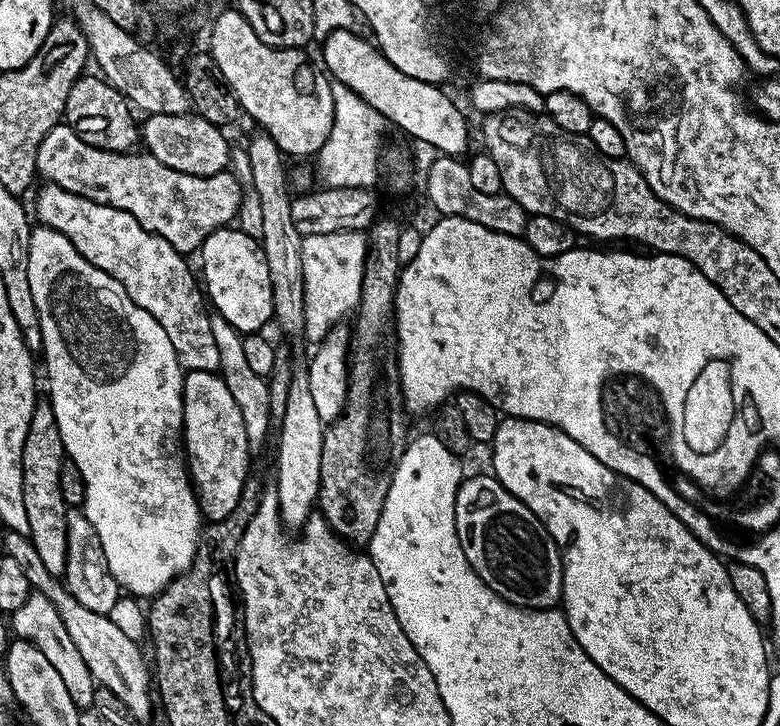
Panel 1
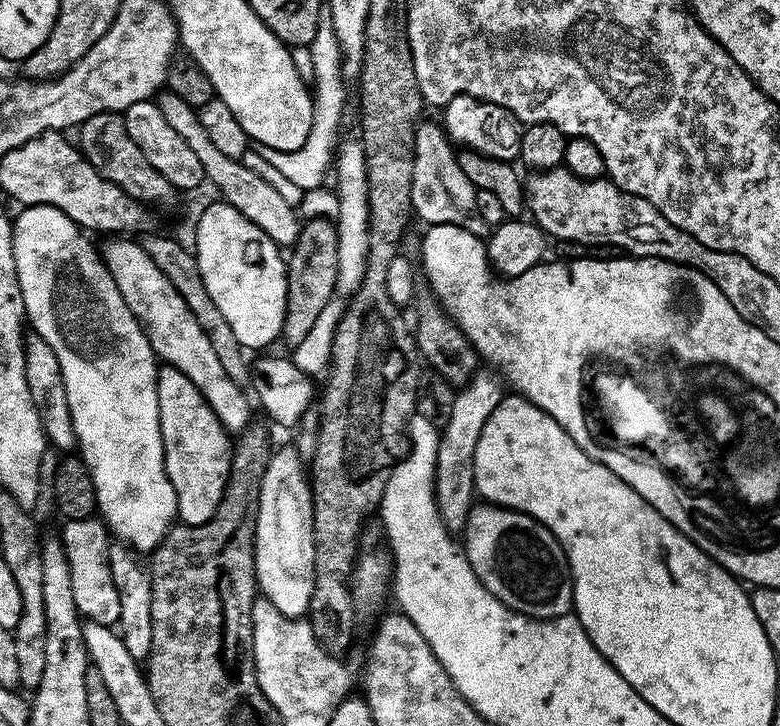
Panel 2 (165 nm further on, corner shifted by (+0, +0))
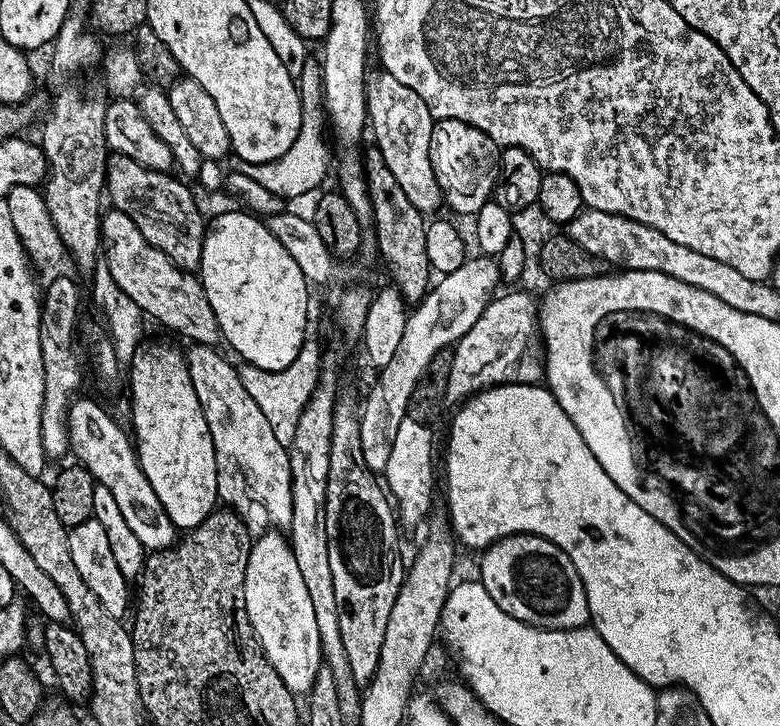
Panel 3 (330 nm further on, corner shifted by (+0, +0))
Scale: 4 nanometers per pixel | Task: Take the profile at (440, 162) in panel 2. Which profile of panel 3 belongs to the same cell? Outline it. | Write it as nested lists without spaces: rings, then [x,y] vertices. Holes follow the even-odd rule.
[[[381,71],[367,81],[368,115],[370,117],[370,132],[376,135],[375,147],[380,149],[382,158],[398,178],[398,186],[406,190],[406,198],[414,202],[414,206],[423,209],[424,196],[434,192],[434,177],[432,174],[432,125],[434,123],[430,110],[410,86],[402,86],[398,78],[388,72]]]

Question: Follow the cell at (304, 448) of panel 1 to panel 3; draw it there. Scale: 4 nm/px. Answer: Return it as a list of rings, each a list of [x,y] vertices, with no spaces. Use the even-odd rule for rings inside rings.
[[[268,530],[257,536],[260,537],[257,540],[255,537],[248,549],[246,562],[246,614],[252,623],[256,641],[270,666],[274,666],[278,678],[282,678],[282,682],[293,694],[308,694],[311,693],[316,674],[322,666],[314,602],[310,602],[310,590],[306,590],[306,582],[302,582],[302,570],[298,570],[291,543],[276,530]]]

